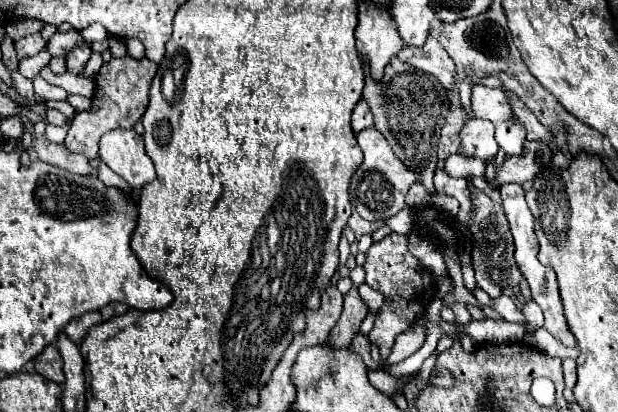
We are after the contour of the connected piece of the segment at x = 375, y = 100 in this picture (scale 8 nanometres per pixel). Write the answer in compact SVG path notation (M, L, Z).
M397 57L391 59L391 63L385 67L385 87L381 87L381 83L371 77L367 61L363 61L363 71L365 71L363 99L369 103L373 111L375 127L383 133L395 155L403 159L407 167L419 173L419 183L423 183L429 193L435 193L433 171L437 161L439 133L441 127L445 125L445 115L449 109L447 91L435 77L423 71L415 71L407 63L403 65Z

